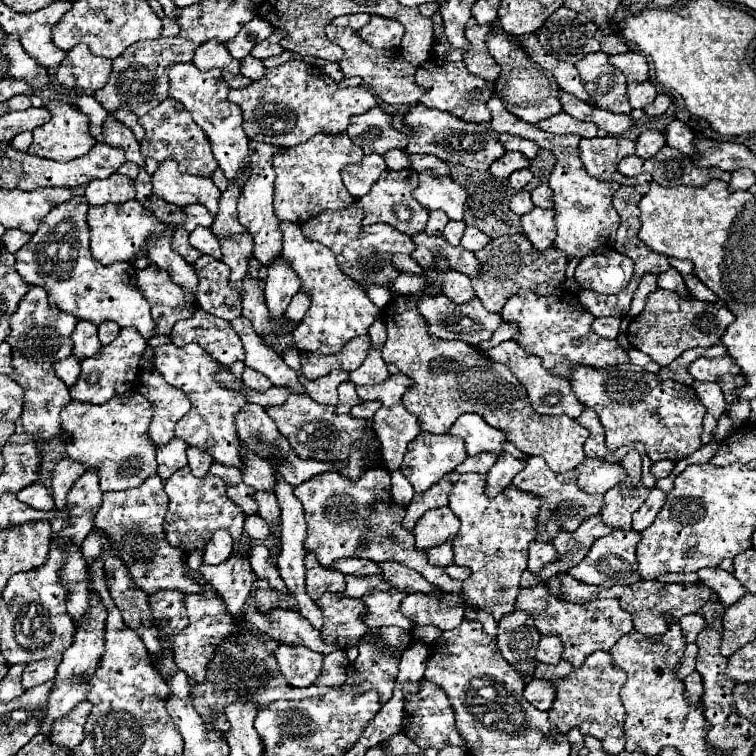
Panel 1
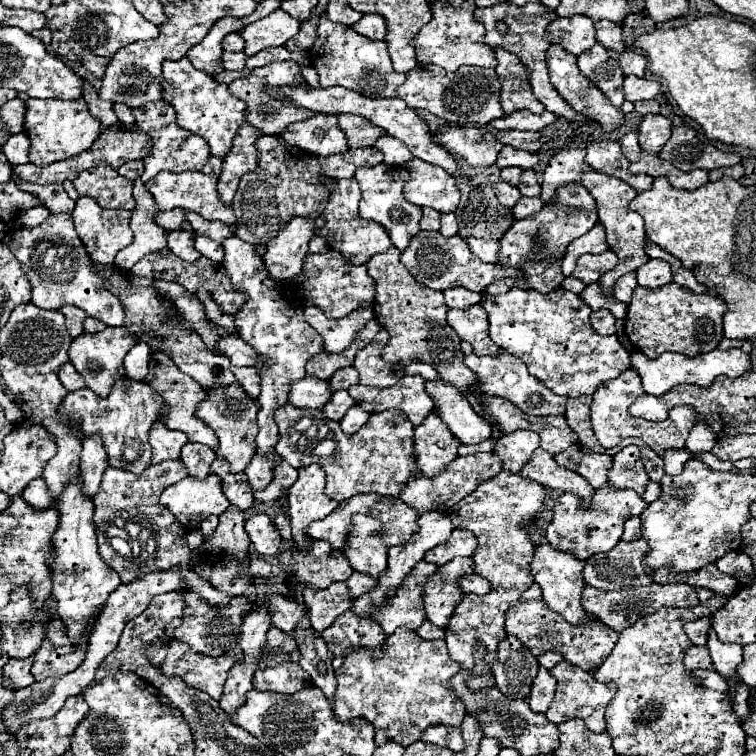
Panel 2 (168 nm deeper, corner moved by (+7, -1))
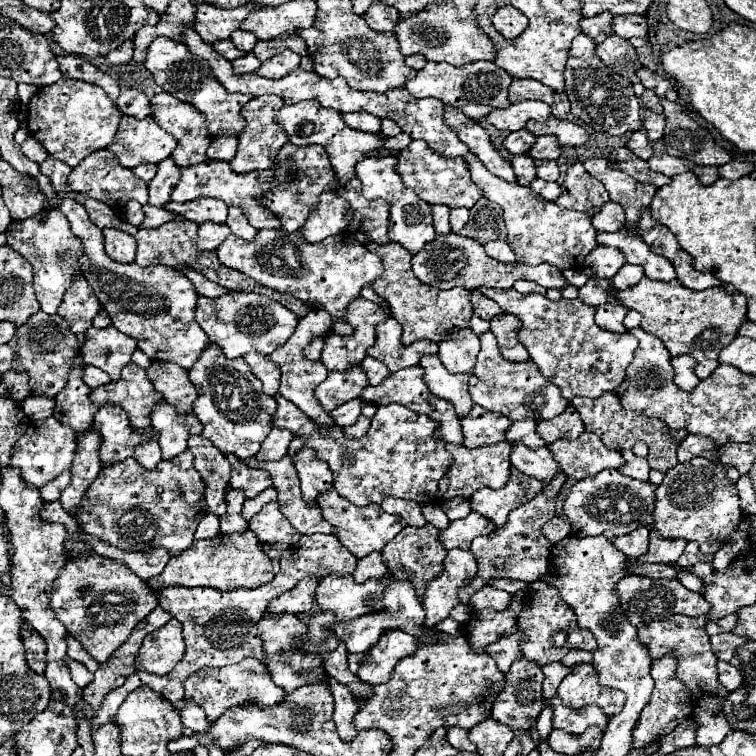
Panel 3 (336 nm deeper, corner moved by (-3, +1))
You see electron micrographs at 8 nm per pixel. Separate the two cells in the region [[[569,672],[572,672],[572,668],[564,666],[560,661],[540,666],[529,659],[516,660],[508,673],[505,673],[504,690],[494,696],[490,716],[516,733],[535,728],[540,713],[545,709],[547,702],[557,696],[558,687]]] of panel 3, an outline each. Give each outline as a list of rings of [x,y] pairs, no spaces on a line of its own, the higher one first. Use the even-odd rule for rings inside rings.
[[[529,659],[516,660],[505,673],[504,690],[494,696],[495,701],[490,716],[496,722],[510,727],[514,732],[527,732],[535,728],[536,722],[547,701],[543,698],[543,671],[540,665]]]
[[[562,662],[547,663],[541,666],[543,671],[543,698],[545,701],[552,700],[557,696],[560,683],[572,672],[572,668],[564,666]]]

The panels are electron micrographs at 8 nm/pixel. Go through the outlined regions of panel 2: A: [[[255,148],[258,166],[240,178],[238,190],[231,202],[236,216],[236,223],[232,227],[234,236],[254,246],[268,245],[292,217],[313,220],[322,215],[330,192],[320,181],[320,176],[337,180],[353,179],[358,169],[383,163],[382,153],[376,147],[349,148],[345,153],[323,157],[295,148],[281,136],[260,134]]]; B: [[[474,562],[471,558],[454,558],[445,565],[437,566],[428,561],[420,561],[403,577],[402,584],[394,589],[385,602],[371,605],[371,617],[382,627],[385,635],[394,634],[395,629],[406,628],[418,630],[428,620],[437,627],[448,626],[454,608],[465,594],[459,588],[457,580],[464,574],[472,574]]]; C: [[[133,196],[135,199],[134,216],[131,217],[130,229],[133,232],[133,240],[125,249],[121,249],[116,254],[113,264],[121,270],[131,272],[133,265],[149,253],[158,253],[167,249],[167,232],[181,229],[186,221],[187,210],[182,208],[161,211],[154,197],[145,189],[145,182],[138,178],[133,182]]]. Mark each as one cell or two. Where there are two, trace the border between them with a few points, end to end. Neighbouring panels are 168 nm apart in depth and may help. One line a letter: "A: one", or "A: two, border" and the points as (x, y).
A: one
B: two, border (438, 566), (422, 587), (421, 600), (427, 619)
C: two, border (160, 211), (153, 219), (166, 232)

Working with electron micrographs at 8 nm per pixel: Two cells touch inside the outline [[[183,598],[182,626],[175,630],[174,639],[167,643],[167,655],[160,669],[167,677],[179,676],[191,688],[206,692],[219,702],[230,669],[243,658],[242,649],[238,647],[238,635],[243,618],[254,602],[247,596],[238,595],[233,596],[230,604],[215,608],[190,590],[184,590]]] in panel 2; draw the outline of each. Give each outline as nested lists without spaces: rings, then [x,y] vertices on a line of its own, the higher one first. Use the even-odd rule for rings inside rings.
[[[184,590],[183,598],[185,600],[182,626],[173,633],[175,640],[188,644],[195,652],[202,655],[217,656],[233,651],[239,646],[238,635],[241,629],[245,614],[251,609],[254,602],[247,596],[233,596],[230,604],[215,608],[207,604],[198,594],[191,593],[190,590]]]
[[[173,639],[167,643],[167,655],[162,665],[160,665],[160,669],[167,677],[179,676],[184,682],[191,685],[191,688],[206,692],[212,699],[219,702],[226,678],[229,677],[230,669],[242,658],[242,649],[239,647],[222,655],[210,656],[195,652],[188,644],[183,644],[182,641]]]

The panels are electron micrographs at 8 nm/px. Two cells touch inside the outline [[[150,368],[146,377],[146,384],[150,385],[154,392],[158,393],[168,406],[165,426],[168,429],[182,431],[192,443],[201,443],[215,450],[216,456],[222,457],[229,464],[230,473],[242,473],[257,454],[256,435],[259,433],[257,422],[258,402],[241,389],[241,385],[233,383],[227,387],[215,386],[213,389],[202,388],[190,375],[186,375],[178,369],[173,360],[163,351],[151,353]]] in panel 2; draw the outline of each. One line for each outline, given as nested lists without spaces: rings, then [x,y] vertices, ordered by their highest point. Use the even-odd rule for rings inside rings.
[[[154,351],[151,354],[150,371],[145,382],[164,399],[164,403],[168,406],[165,426],[168,429],[184,432],[189,442],[201,443],[201,445],[207,445],[216,450],[218,436],[208,424],[195,416],[195,410],[198,410],[200,403],[207,397],[207,389],[202,388],[202,385],[199,385],[190,375],[182,373],[173,363],[173,360],[163,351]]]
[[[233,383],[227,387],[215,386],[207,389],[207,397],[195,410],[195,416],[204,421],[218,436],[216,456],[222,457],[229,464],[230,473],[242,473],[257,454],[256,435],[259,433],[257,422],[258,402],[241,389],[241,385]]]

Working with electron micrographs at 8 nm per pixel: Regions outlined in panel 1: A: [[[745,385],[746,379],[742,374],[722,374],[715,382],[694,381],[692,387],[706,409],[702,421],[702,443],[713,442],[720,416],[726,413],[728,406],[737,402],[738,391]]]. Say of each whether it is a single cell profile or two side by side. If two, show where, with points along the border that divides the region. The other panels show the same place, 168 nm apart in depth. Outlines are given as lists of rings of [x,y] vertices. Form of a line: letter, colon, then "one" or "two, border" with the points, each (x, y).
A: two, border (717, 381), (716, 383), (722, 391), (722, 396), (729, 405)

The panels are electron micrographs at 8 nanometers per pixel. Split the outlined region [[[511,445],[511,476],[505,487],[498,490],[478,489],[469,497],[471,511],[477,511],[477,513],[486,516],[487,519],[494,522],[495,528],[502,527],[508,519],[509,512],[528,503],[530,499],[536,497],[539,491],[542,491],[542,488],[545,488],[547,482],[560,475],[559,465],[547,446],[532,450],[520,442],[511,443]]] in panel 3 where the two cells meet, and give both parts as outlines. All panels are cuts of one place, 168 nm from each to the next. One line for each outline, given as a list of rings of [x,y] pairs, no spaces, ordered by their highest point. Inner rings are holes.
[[[520,442],[511,443],[511,445],[511,466],[516,467],[524,475],[529,475],[545,483],[560,475],[559,465],[547,446],[532,450]]]
[[[511,466],[511,476],[505,487],[498,490],[478,489],[469,497],[471,511],[486,516],[494,522],[495,528],[502,527],[509,512],[536,497],[545,484]]]

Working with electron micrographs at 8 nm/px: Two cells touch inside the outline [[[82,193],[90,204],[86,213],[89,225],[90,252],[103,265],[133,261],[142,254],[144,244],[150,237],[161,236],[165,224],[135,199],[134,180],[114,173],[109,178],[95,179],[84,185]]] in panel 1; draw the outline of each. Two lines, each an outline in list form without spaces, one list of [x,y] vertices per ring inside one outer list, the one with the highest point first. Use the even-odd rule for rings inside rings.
[[[114,173],[109,178],[95,179],[84,185],[82,193],[90,206],[103,204],[123,204],[134,200],[136,189],[134,180],[123,174]]]
[[[136,199],[123,204],[90,206],[86,213],[89,225],[90,252],[103,265],[133,261],[142,254],[144,244],[150,237],[161,236],[165,224]]]

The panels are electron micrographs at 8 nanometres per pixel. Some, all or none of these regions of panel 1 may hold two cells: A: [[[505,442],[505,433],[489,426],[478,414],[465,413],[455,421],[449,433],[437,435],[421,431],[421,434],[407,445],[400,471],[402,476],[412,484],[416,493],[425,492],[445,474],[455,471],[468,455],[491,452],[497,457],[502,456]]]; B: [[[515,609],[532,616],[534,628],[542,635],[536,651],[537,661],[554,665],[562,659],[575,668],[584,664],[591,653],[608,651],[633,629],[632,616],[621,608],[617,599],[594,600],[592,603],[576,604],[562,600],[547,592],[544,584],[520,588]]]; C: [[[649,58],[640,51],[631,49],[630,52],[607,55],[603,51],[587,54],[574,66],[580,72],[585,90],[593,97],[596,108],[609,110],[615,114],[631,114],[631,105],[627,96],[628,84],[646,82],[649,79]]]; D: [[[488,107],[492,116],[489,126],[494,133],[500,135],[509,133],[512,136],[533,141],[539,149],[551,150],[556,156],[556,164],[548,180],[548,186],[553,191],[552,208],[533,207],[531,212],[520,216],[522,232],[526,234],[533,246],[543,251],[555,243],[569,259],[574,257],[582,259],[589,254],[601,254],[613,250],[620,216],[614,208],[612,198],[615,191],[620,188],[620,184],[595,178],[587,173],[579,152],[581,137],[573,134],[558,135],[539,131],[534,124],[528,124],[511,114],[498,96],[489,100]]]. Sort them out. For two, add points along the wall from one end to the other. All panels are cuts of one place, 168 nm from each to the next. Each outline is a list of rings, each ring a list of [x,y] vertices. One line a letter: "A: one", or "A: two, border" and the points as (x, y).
A: two, border (449, 433), (459, 436), (464, 441), (465, 451), (468, 454)
B: two, border (542, 635), (553, 634), (557, 637), (563, 649), (562, 658)
C: two, border (608, 55), (608, 60), (621, 70), (627, 84)
D: two, border (552, 208), (554, 212), (554, 226), (556, 228), (554, 242)

